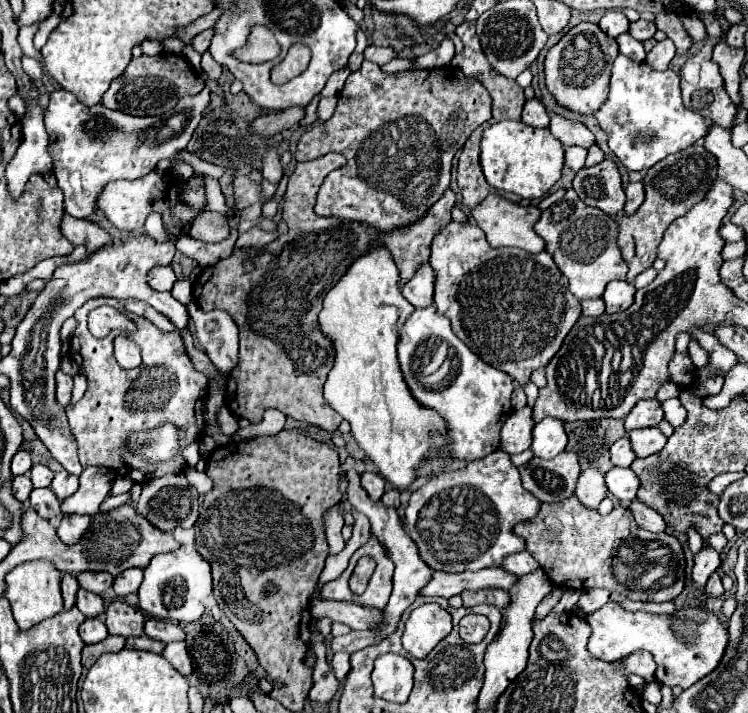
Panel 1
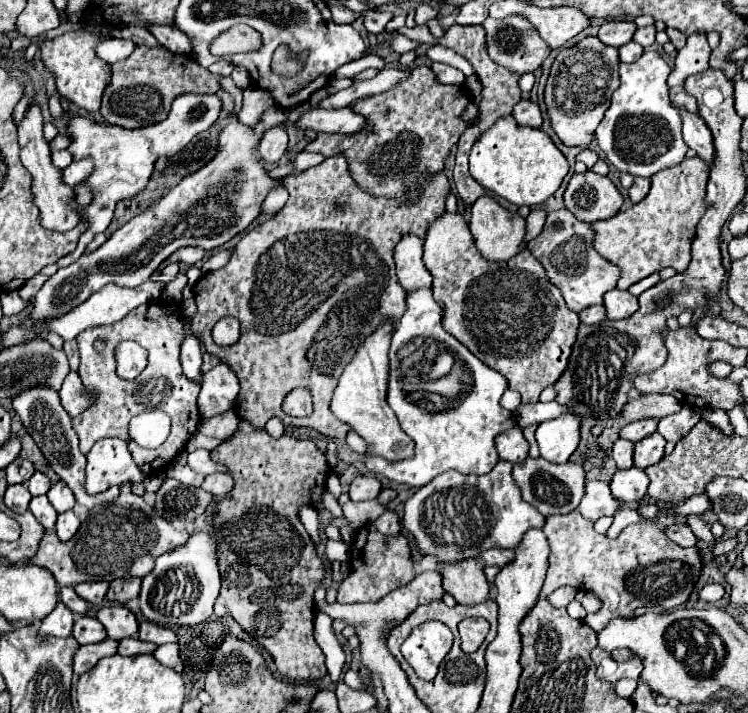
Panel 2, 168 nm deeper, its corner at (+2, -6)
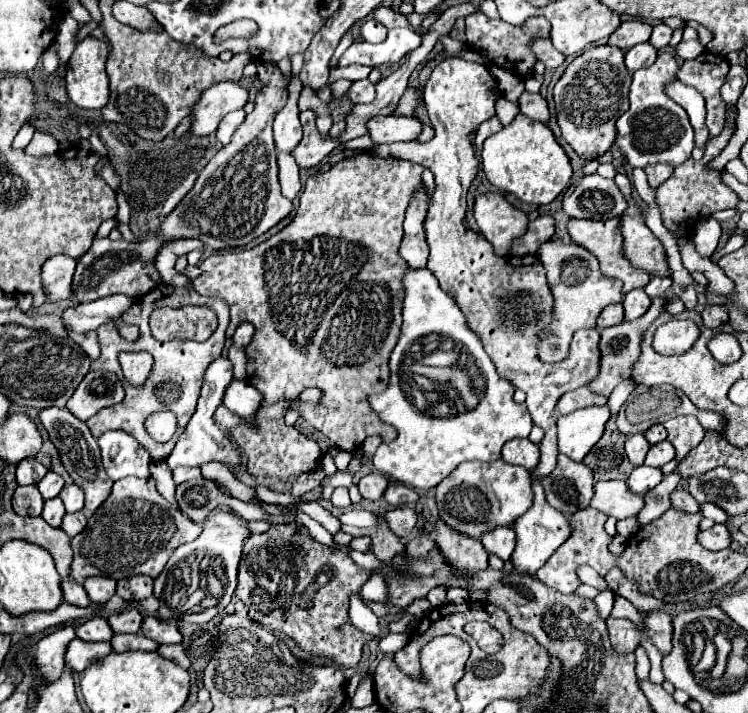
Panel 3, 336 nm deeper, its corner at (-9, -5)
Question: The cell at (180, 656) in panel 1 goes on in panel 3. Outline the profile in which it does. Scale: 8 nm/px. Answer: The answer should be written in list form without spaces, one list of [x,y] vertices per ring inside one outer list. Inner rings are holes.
[[[160,645],[158,653],[160,653],[164,659],[174,661],[174,663],[180,665],[182,669],[188,669],[188,667],[190,667],[190,659],[186,657],[182,645]]]

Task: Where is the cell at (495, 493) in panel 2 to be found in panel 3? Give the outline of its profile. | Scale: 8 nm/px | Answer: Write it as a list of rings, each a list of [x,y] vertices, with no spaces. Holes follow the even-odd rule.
[[[502,459],[492,463],[470,461],[452,471],[436,487],[436,517],[450,529],[464,533],[472,539],[480,539],[488,529],[496,525],[512,527],[512,523],[532,507],[532,483],[530,471],[518,465],[510,465]]]

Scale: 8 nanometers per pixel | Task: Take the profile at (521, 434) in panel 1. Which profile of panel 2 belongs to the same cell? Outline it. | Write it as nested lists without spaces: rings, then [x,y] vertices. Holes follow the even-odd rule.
[[[519,426],[513,430],[507,430],[495,438],[495,448],[501,460],[507,460],[511,464],[523,462],[529,456],[529,444],[523,438],[523,432]]]

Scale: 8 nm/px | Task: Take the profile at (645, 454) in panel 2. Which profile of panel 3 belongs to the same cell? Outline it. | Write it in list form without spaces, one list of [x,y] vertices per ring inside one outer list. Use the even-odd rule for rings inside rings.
[[[660,441],[660,443],[656,443],[656,445],[650,447],[644,465],[662,467],[662,465],[668,463],[670,459],[674,459],[674,455],[676,455],[676,453],[674,453],[674,449],[672,449],[672,443],[670,443],[670,441]]]

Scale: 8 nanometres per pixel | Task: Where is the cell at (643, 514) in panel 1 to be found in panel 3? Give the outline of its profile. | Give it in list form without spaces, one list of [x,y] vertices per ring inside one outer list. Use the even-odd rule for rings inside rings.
[[[714,525],[708,531],[700,531],[698,541],[702,543],[702,547],[706,547],[710,551],[720,551],[720,549],[726,549],[730,545],[732,537],[730,537],[726,525]]]

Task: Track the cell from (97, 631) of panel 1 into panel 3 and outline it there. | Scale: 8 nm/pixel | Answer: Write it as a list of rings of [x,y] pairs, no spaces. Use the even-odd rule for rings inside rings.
[[[92,617],[76,629],[76,635],[82,641],[110,641],[114,631],[104,617]]]

